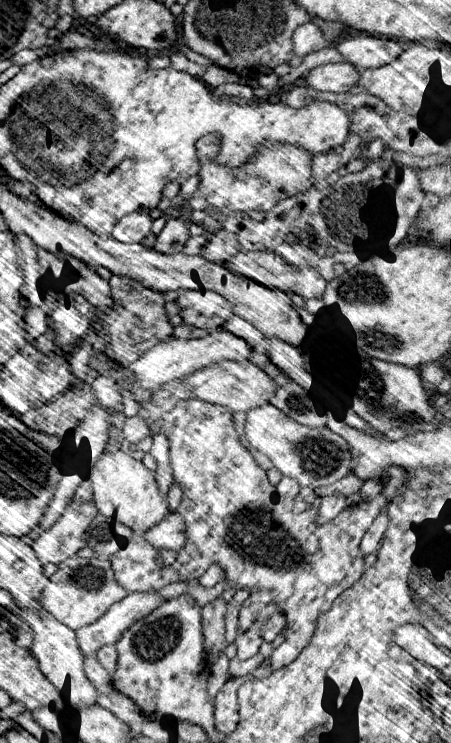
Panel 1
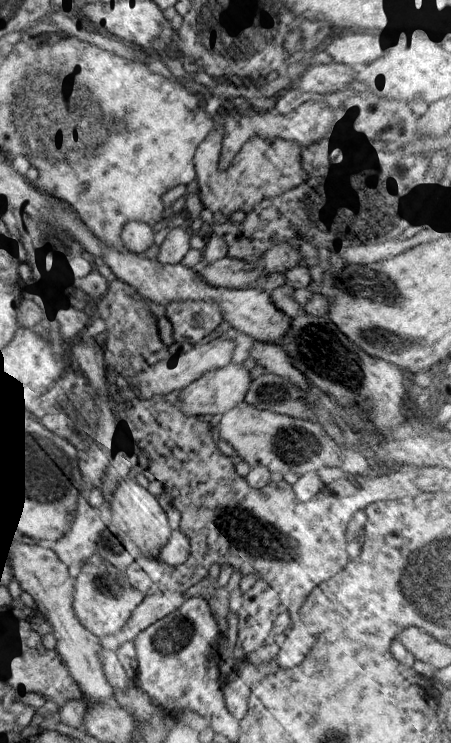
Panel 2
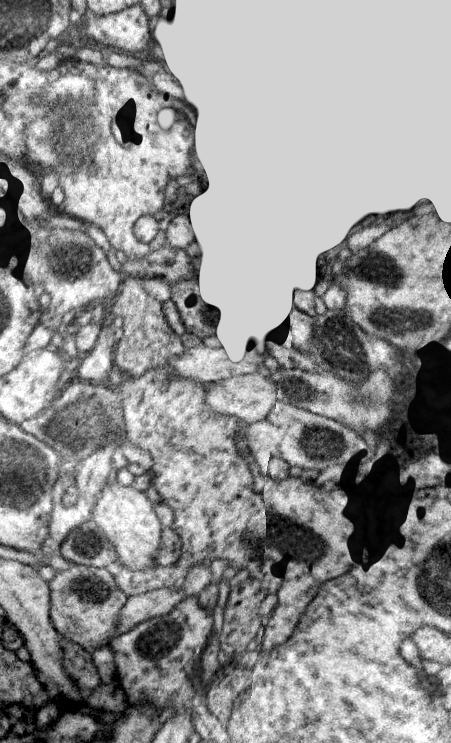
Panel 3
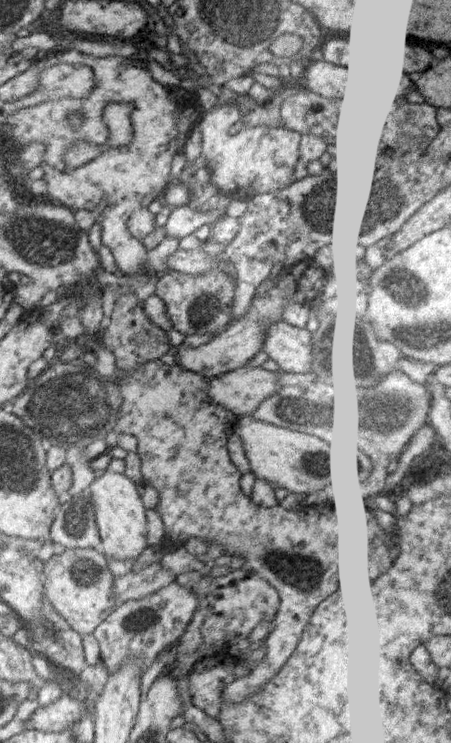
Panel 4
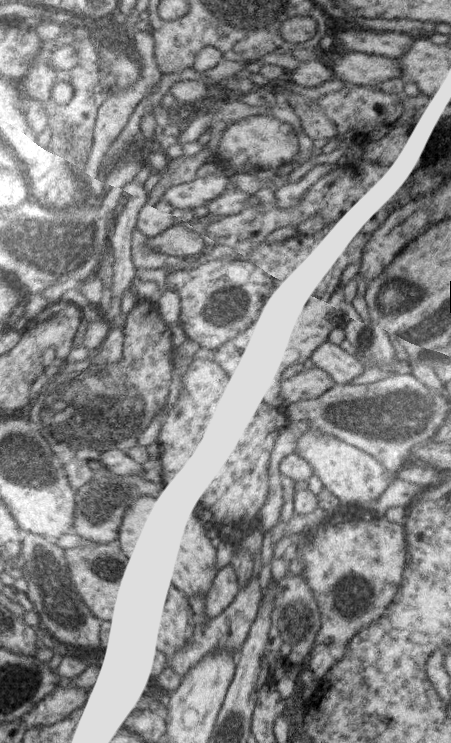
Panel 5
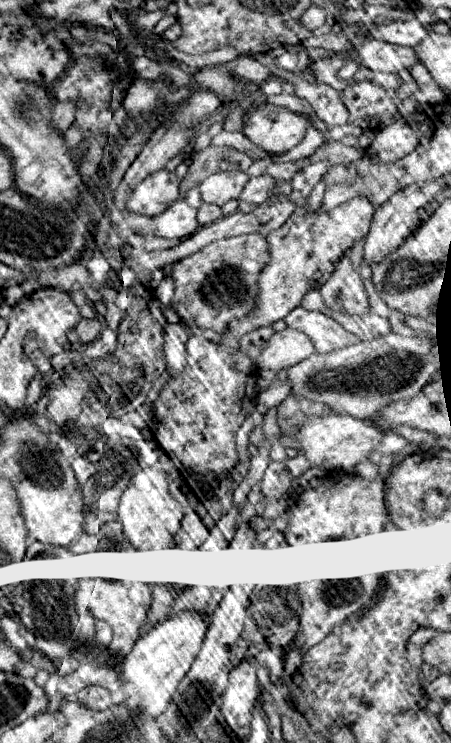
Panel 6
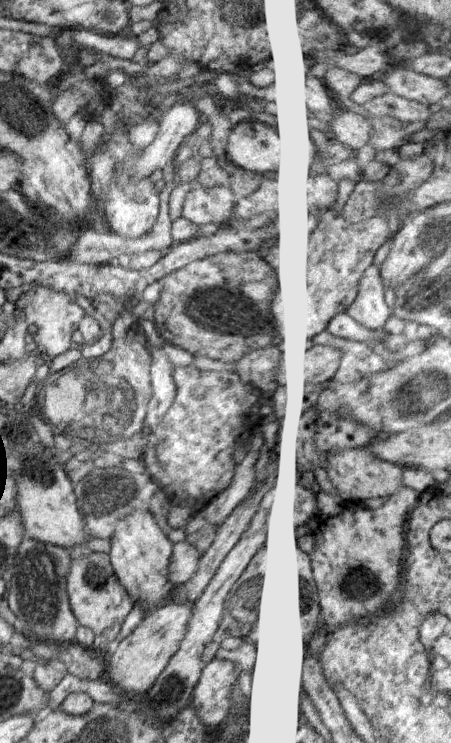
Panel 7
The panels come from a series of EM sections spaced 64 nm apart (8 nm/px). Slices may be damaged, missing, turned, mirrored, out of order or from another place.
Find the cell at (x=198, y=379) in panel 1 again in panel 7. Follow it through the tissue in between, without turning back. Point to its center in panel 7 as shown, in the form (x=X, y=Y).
(x=317, y=366)

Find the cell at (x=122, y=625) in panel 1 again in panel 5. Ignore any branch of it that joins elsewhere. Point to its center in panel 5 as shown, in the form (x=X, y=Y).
(x=223, y=590)

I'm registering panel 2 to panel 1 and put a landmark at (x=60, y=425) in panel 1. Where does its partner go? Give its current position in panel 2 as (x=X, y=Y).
(x=76, y=434)

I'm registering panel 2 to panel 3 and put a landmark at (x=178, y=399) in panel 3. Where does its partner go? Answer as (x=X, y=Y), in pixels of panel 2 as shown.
(x=165, y=402)

